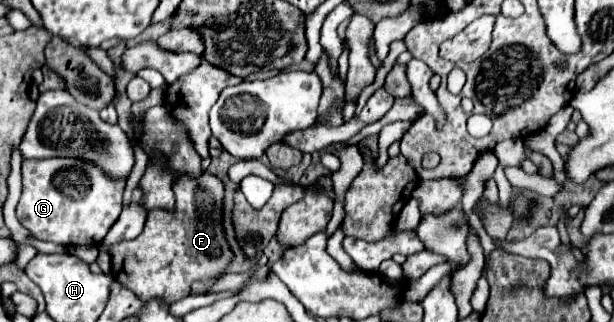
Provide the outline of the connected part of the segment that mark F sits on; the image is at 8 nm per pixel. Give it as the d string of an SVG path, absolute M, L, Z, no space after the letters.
M206 172L198 178L180 176L172 190L176 196L176 206L172 210L150 210L140 236L116 242L108 248L114 280L130 288L140 300L164 298L172 304L188 296L194 282L220 278L234 258L222 230L222 180Z

